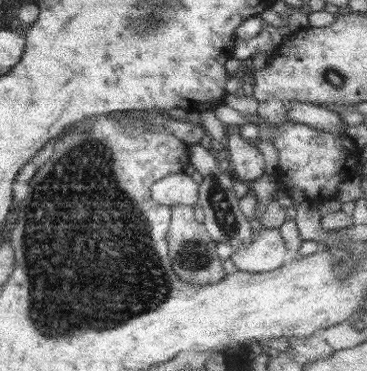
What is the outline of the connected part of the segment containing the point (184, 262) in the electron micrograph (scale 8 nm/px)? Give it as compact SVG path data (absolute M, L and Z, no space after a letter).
M184 204L173 205L171 207L172 217L169 230L166 234L169 255L175 258L175 274L179 278L191 284L215 284L219 282L225 272L222 266L222 260L215 252L216 242L211 240L209 233L205 230L203 223L195 219L195 210L193 207Z

